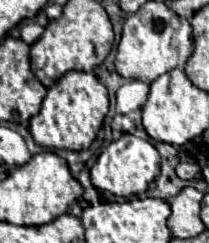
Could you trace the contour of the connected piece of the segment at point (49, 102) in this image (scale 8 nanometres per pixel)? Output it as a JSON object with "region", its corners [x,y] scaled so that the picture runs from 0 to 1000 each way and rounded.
{"region":[[[335,292],[230,366],[191,465],[144,490],[144,547],[163,580],[201,605],[402,621],[459,572],[507,465],[517,465],[517,374],[469,333],[469,317],[450,300]]]}

